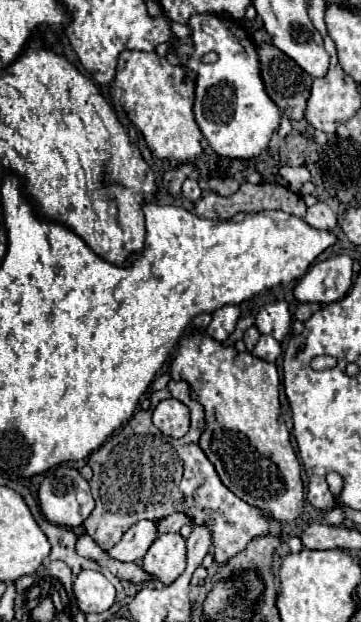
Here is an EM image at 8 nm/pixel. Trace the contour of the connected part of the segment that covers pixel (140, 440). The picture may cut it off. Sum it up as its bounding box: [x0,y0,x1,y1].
[83,381,269,563]

